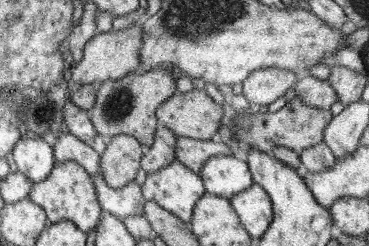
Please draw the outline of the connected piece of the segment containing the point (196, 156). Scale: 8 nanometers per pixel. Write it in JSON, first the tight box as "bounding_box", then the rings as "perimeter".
{"bounding_box":[175,136,231,175],"perimeter":[[[176,136],[175,153],[176,159],[192,169],[197,175],[200,175],[200,169],[211,156],[217,154],[231,155],[229,148],[223,141],[194,140],[190,137],[181,136]]]}

